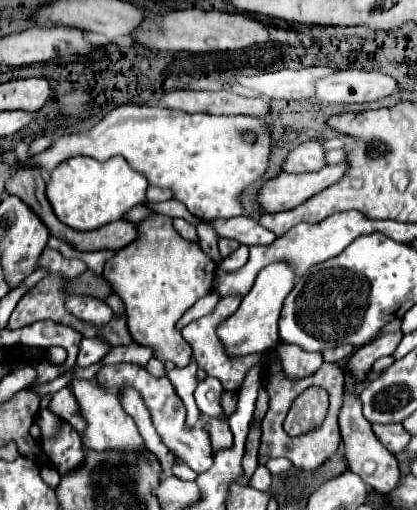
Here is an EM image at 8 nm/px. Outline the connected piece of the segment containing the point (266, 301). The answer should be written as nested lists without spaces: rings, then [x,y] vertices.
[[[272,263],[258,273],[254,287],[242,299],[236,313],[226,317],[216,329],[218,339],[222,341],[222,345],[230,357],[244,357],[244,355],[252,355],[252,353],[270,351],[280,343],[278,319],[280,319],[280,311],[282,311],[282,301],[292,291],[294,283],[296,283],[296,275],[294,275],[292,267],[286,263]]]

